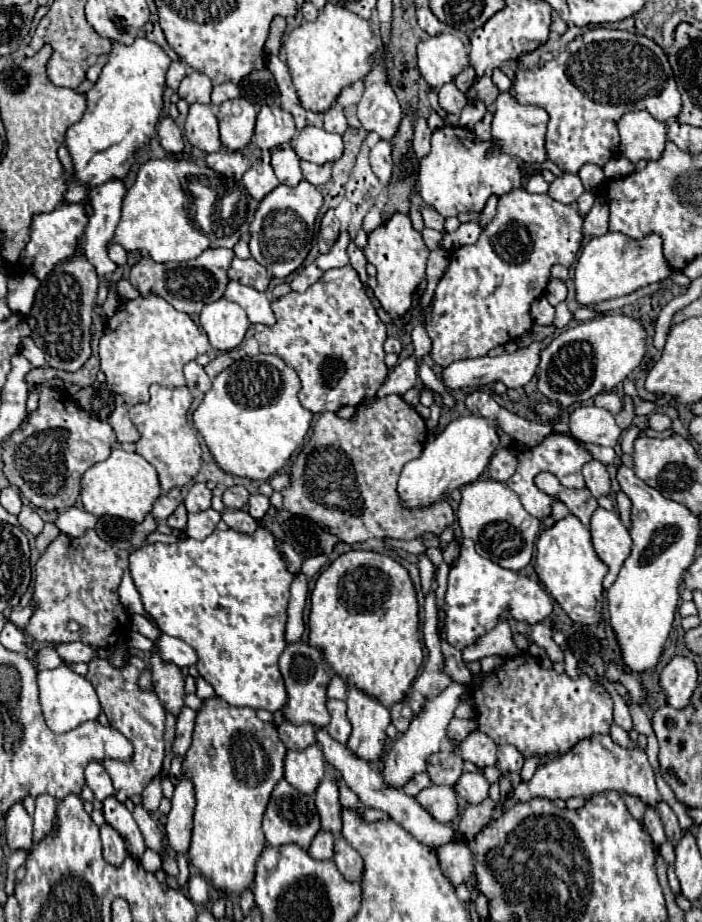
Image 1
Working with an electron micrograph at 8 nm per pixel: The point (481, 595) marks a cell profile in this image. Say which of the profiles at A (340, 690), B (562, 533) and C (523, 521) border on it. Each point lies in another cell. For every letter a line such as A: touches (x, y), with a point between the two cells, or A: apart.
A: apart
B: touches (543, 587)
C: touches (489, 558)

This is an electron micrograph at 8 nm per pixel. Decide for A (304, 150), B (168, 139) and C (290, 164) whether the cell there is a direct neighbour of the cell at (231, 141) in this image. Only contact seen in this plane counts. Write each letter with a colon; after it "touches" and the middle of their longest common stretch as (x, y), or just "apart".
A: apart
B: apart
C: apart

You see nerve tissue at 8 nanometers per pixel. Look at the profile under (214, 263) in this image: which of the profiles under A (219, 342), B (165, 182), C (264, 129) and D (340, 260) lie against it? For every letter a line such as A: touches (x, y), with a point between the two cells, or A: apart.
A: touches (210, 302)
B: touches (174, 261)
C: apart
D: apart

